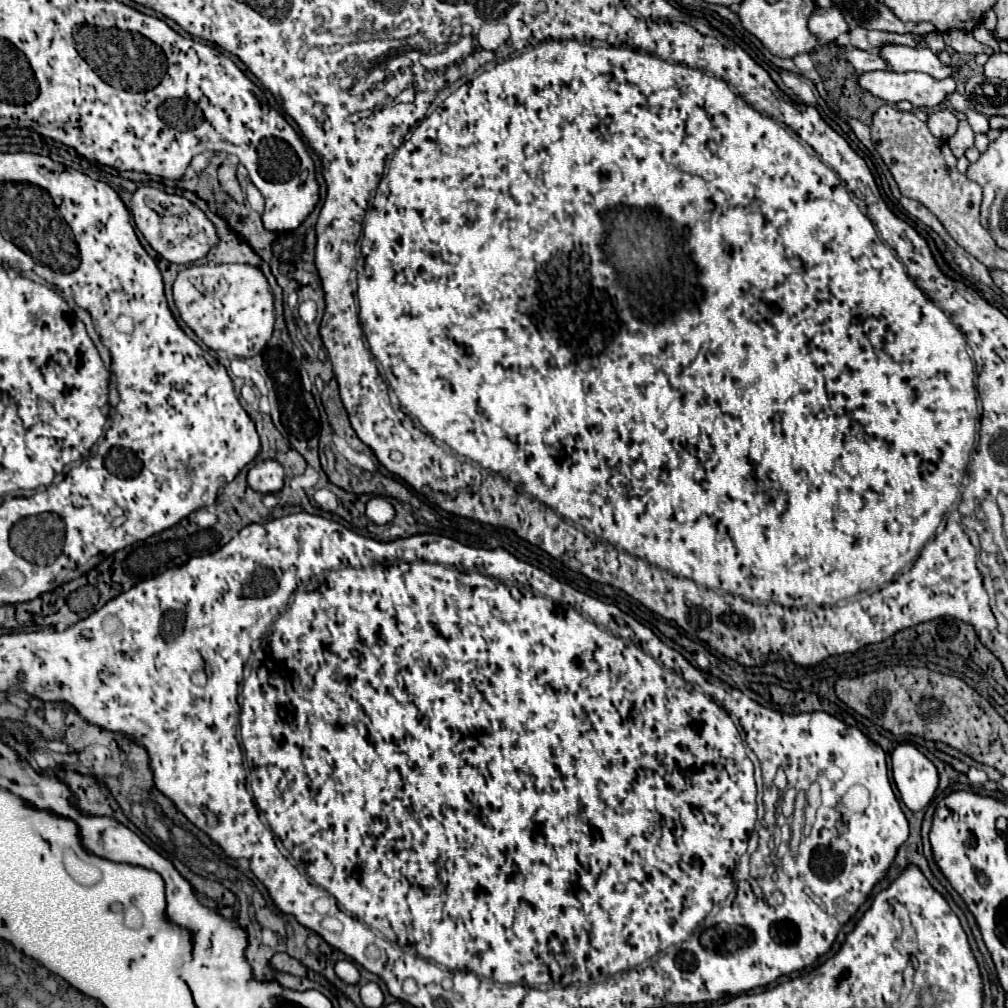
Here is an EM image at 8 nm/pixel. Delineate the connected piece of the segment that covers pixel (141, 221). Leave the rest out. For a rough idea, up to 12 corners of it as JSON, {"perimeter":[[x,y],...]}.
{"perimeter":[[140,186],[136,228],[172,264],[216,246],[206,214],[182,196]]}

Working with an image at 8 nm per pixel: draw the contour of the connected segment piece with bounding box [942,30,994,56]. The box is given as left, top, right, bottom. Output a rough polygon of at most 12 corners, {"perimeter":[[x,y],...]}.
{"perimeter":[[972,32],[942,34],[947,46],[960,54],[992,56],[994,51],[975,40]]}

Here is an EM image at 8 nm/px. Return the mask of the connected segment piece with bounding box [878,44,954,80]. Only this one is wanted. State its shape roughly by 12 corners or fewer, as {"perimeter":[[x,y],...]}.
{"perimeter":[[878,48],[894,72],[924,72],[936,80],[954,74],[928,48]]}

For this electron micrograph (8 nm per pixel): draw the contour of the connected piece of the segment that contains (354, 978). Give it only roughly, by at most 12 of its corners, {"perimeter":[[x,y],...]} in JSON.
{"perimeter":[[354,962],[336,964],[336,976],[346,984],[358,984],[360,974]]}

